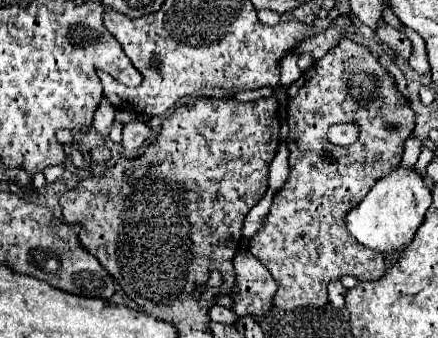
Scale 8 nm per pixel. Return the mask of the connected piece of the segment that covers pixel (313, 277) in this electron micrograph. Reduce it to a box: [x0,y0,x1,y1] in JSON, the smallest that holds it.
[249,39,415,311]

